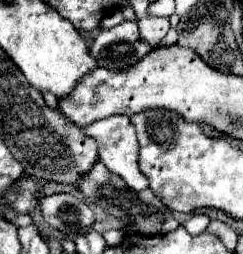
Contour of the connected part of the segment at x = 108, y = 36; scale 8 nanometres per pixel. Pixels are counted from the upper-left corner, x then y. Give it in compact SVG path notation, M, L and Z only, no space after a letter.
M129 20L109 30L101 28L99 36L89 48L97 64L109 70L123 70L125 66L133 66L133 62L139 62L145 54L149 54L149 50L151 46L141 40L137 24Z

